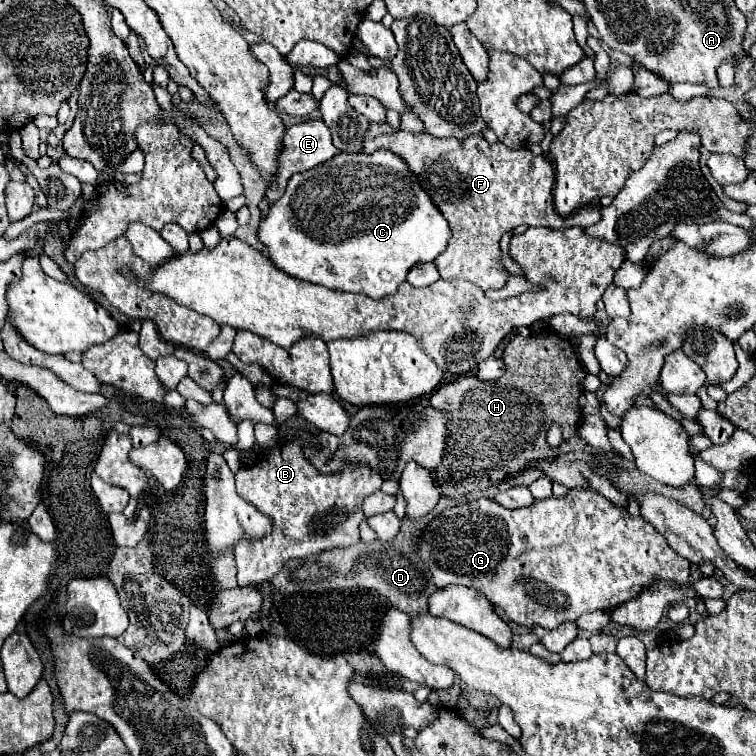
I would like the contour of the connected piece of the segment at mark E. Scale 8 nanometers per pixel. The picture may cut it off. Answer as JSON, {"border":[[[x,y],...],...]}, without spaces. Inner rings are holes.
{"border":[[[322,119],[304,121],[288,127],[284,135],[284,153],[280,157],[280,173],[278,173],[278,189],[286,187],[286,181],[294,173],[308,171],[328,159],[332,159],[338,149],[332,145],[330,129]]]}

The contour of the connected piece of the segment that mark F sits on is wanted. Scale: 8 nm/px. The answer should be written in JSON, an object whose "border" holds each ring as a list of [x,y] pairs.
{"border":[[[394,131],[364,141],[364,152],[388,149],[400,155],[410,171],[420,179],[428,195],[448,219],[452,239],[448,249],[436,257],[436,267],[442,279],[466,279],[480,289],[500,289],[506,283],[508,271],[500,263],[498,241],[506,231],[526,223],[532,227],[588,227],[600,219],[600,209],[586,207],[562,217],[554,207],[554,171],[540,155],[534,157],[528,149],[508,149],[502,143],[490,145],[482,137],[468,137],[466,141],[436,139],[428,133],[412,135],[408,131]]]}

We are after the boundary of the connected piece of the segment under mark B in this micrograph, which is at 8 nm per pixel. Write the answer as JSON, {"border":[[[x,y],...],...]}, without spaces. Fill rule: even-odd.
{"border":[[[296,435],[294,441],[286,445],[274,445],[272,449],[266,449],[262,453],[262,465],[252,465],[252,467],[242,467],[236,473],[236,491],[240,497],[250,501],[256,509],[266,513],[268,517],[274,519],[274,529],[268,537],[262,541],[240,541],[236,545],[236,567],[238,567],[238,587],[258,587],[270,577],[274,577],[282,563],[286,559],[304,559],[310,555],[316,555],[324,549],[334,549],[334,547],[348,547],[360,541],[358,535],[358,525],[366,519],[362,511],[364,497],[370,493],[378,491],[382,485],[380,473],[376,473],[370,465],[360,465],[360,463],[344,463],[344,467],[336,473],[320,473],[306,457],[304,457],[304,445],[300,435]]]}

